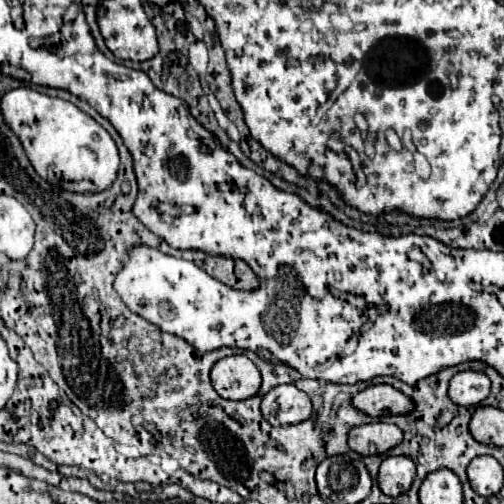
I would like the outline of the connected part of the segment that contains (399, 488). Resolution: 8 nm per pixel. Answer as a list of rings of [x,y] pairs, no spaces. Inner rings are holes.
[[[389,456],[381,462],[379,468],[379,488],[391,496],[397,498],[399,494],[405,494],[411,488],[411,482],[415,478],[415,462],[409,456]]]

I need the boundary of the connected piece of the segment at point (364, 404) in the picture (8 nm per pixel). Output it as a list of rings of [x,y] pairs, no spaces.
[[[387,384],[369,386],[361,390],[357,396],[353,396],[353,406],[357,406],[357,410],[373,418],[391,416],[391,414],[411,414],[415,410],[413,398],[405,396],[403,392]]]

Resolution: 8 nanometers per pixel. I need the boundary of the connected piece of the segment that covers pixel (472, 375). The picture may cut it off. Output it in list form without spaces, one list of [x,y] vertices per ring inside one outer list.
[[[457,372],[449,384],[449,396],[459,406],[477,406],[489,396],[491,380],[483,372]]]

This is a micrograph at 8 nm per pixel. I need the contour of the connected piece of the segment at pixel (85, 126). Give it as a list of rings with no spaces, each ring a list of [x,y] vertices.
[[[17,88],[5,94],[1,110],[39,176],[45,178],[51,170],[61,184],[91,180],[99,192],[111,188],[119,170],[117,146],[109,132],[73,102],[51,98],[31,88]]]

